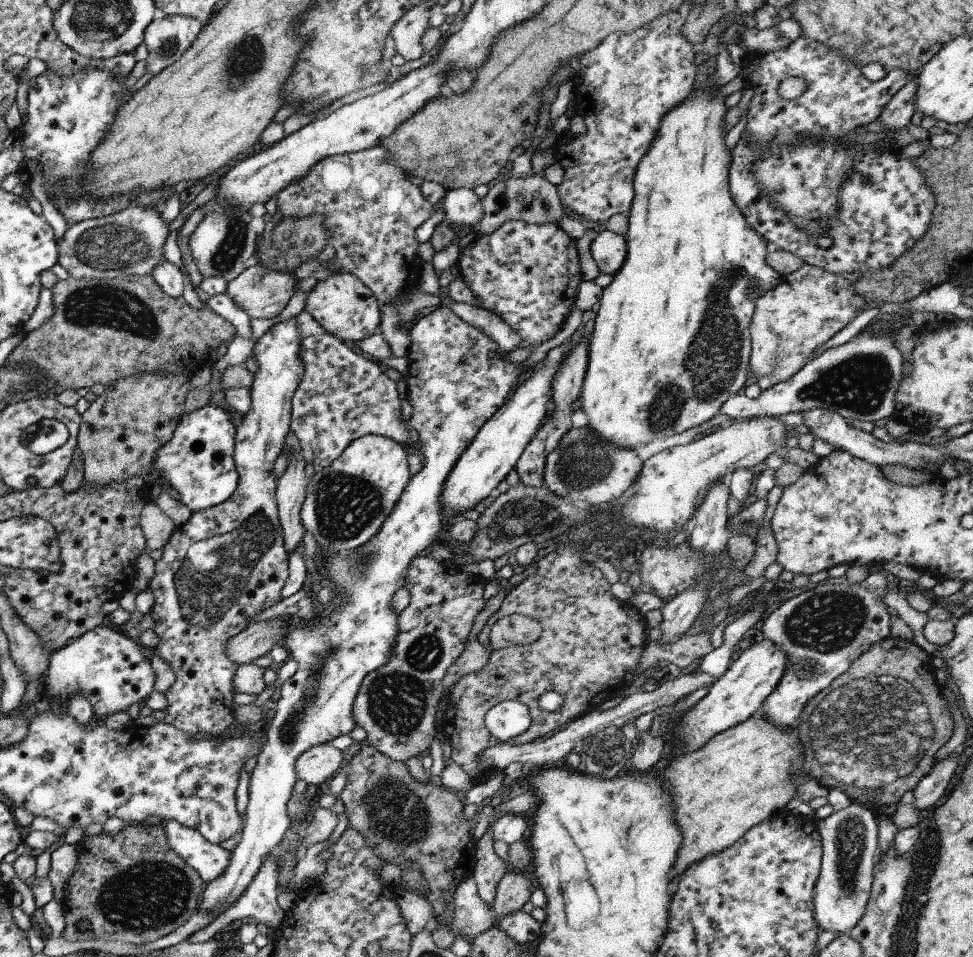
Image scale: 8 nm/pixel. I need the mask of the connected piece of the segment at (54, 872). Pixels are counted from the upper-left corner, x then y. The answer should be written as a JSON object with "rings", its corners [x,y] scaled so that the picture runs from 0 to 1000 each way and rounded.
{"rings":[[[66,881],[51,892],[51,905],[48,917],[52,920],[55,938],[62,944],[65,930],[71,915],[75,913],[79,903],[79,890],[76,883]]]}

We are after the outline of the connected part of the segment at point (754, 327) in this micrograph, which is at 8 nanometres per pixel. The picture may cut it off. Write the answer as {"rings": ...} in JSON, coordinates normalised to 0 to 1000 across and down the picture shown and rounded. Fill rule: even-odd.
{"rings":[[[824,276],[797,301],[774,311],[771,332],[771,368],[768,387],[772,398],[785,393],[793,401],[807,399],[836,376],[836,367],[862,347],[894,317],[877,305],[876,290]]]}

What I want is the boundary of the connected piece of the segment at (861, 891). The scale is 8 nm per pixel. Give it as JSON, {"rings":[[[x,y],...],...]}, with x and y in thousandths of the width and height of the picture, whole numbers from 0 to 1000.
{"rings":[[[877,838],[847,856],[841,856],[840,866],[844,875],[845,897],[843,912],[837,924],[836,959],[844,973],[873,976],[887,957],[895,928],[899,897],[903,891],[901,857],[896,847]]]}

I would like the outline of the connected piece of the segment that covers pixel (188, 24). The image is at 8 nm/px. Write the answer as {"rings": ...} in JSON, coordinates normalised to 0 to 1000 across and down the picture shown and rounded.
{"rings":[[[162,15],[147,32],[146,44],[151,52],[149,77],[157,82],[182,65],[198,46],[207,28],[208,25],[200,19]]]}

